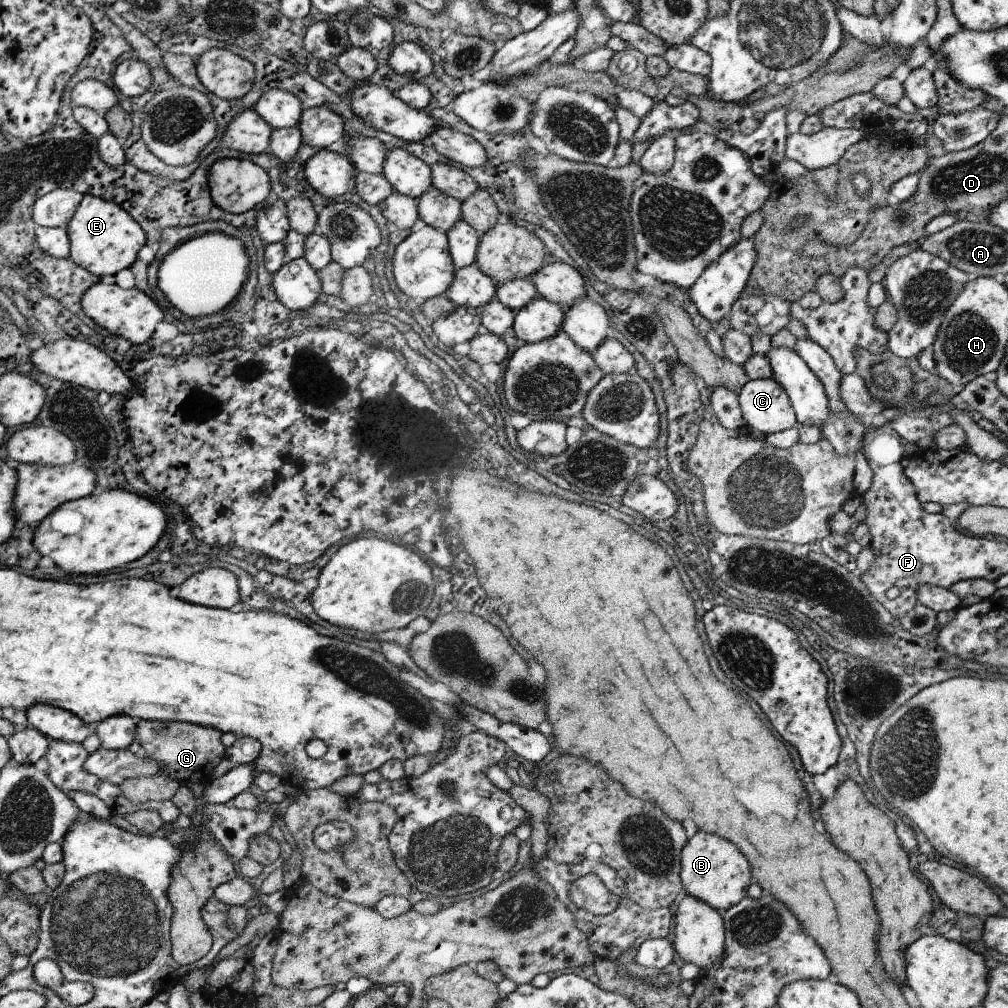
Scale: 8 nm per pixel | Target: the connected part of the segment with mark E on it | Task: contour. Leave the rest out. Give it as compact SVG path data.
M85 195L66 229L71 246L69 258L97 277L114 276L129 269L138 260L140 250L147 244L143 227L128 211L118 203L96 195Z

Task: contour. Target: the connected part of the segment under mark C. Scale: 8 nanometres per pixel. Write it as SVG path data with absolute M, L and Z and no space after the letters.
M774 379L749 380L737 393L746 429L758 430L760 434L769 435L798 425L797 418L789 396L780 383Z

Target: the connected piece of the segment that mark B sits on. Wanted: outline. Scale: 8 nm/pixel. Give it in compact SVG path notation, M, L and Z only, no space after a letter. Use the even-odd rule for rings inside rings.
M698 832L696 836L687 840L681 850L680 878L684 888L684 894L699 898L700 901L709 904L717 911L723 912L731 906L738 904L747 897L750 886L750 864L740 854L740 850L714 834Z

